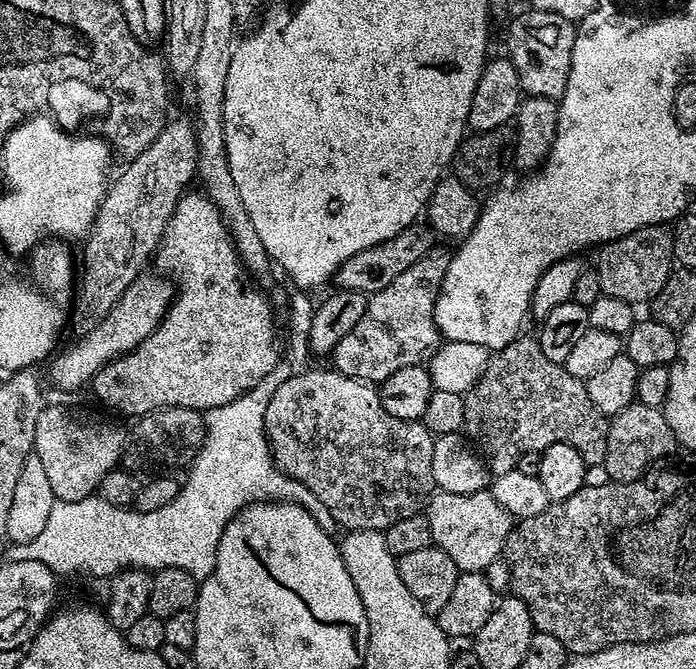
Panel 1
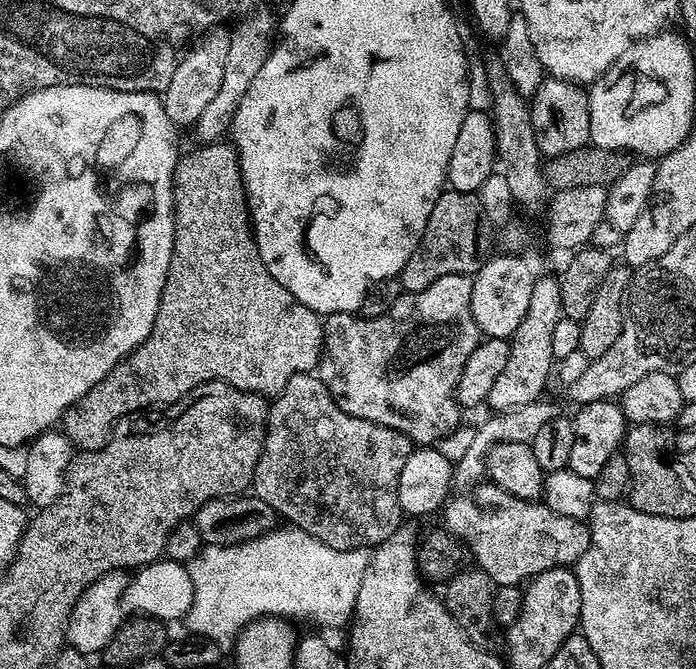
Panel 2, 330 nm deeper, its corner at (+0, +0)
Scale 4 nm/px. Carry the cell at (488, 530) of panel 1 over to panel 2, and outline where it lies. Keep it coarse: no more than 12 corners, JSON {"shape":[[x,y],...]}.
{"shape":[[491,482],[443,527],[497,587],[575,565],[585,521]]}

